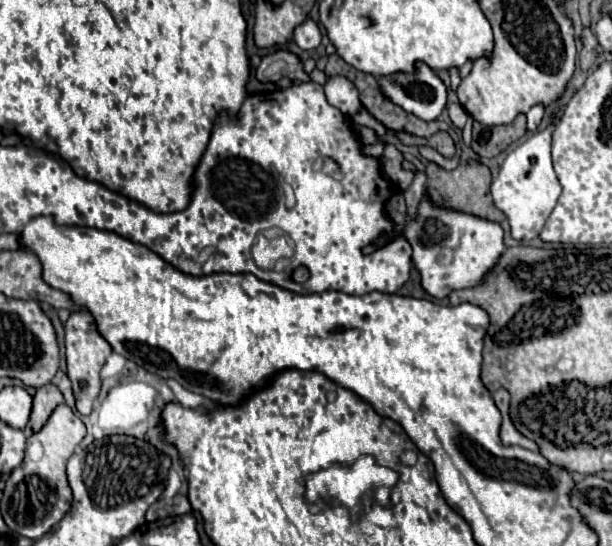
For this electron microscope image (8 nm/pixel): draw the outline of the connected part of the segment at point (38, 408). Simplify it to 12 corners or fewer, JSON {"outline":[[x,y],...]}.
{"outline":[[45,384],[33,396],[31,420],[25,434],[39,432],[63,394]]}

